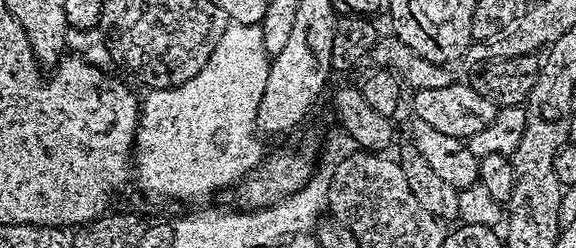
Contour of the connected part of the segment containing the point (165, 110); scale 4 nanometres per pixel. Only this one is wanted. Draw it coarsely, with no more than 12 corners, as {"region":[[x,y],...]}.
{"region":[[229,23],[182,85],[139,105],[132,164],[157,197],[236,186],[263,160],[271,56]]}

